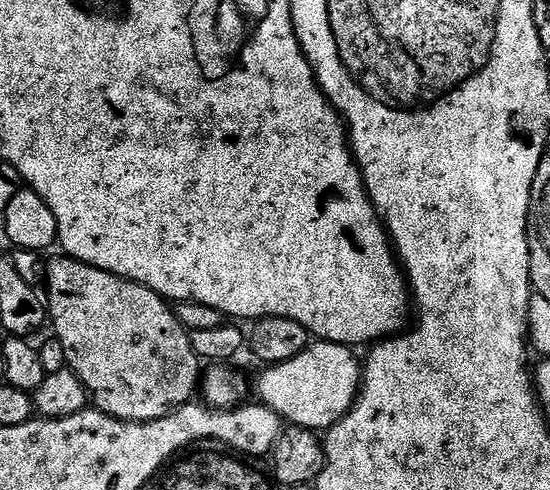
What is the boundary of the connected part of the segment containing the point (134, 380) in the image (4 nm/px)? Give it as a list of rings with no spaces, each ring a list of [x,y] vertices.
[[[62,258],[53,260],[51,264],[48,262],[45,267],[45,282],[47,281],[45,302],[49,323],[52,328],[55,326],[55,331],[53,331],[54,338],[59,339],[61,349],[65,349],[67,367],[73,373],[77,373],[77,377],[81,377],[81,385],[85,385],[94,410],[126,423],[148,423],[154,419],[165,417],[170,411],[175,411],[178,407],[184,407],[186,403],[192,402],[196,398],[197,388],[201,383],[201,368],[199,369],[201,361],[197,357],[197,353],[193,353],[191,336],[187,328],[181,325],[181,321],[178,314],[173,310],[172,304],[153,289],[149,289],[140,283],[135,283],[132,279],[123,279],[120,275],[114,275],[105,269],[97,269],[93,265],[82,263],[80,259]]]

